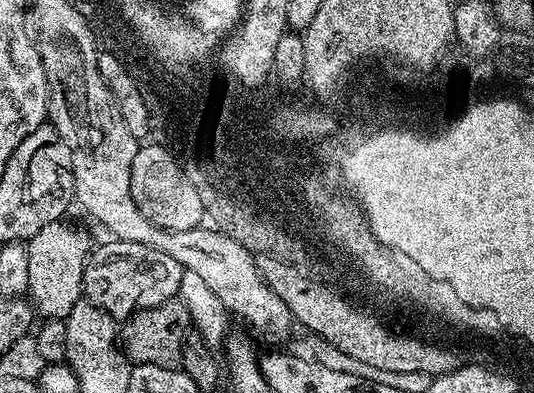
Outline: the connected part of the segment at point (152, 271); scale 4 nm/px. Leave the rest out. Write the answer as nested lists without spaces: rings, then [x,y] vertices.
[[[115,238],[109,241],[97,252],[95,249],[84,265],[83,295],[87,303],[97,304],[113,320],[123,322],[141,308],[158,306],[179,293],[186,270],[174,258],[170,258],[170,254],[162,254],[162,250],[142,242]]]

